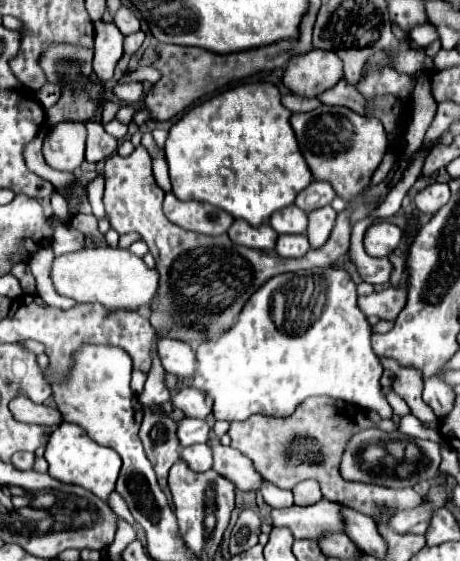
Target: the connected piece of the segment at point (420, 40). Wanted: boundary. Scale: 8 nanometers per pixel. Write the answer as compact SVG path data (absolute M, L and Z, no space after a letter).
M422 24L422 26L418 26L410 32L410 38L416 46L428 46L434 40L438 40L438 32L436 32L436 28L432 28L428 24Z

